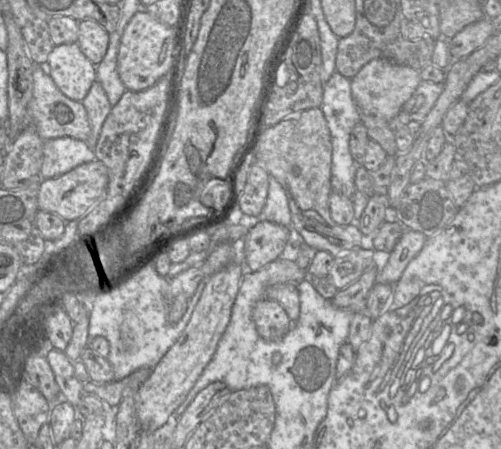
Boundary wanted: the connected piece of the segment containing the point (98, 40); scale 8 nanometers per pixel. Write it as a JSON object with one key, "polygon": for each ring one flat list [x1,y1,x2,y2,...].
{"polygon":[[93,19,82,20,79,22,77,44,83,54,97,66,107,52,109,33]]}

